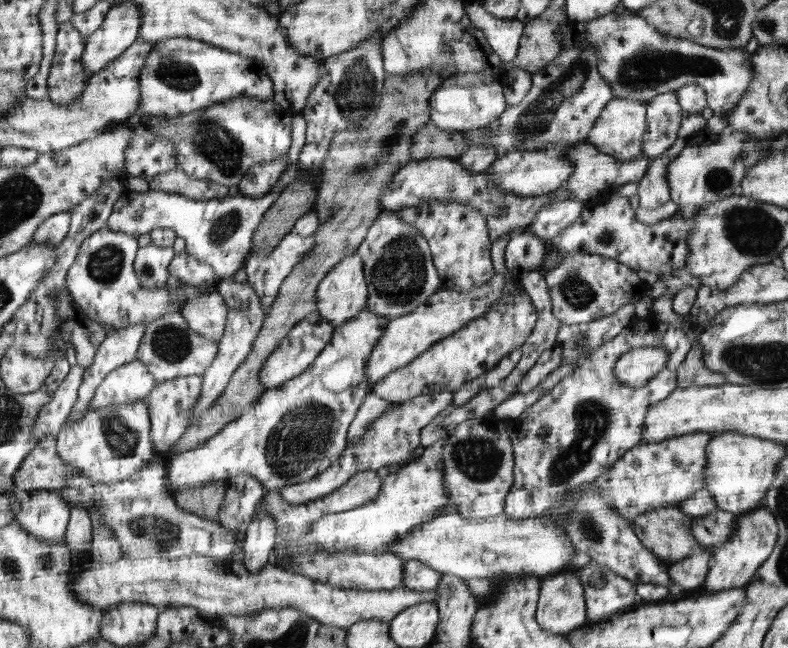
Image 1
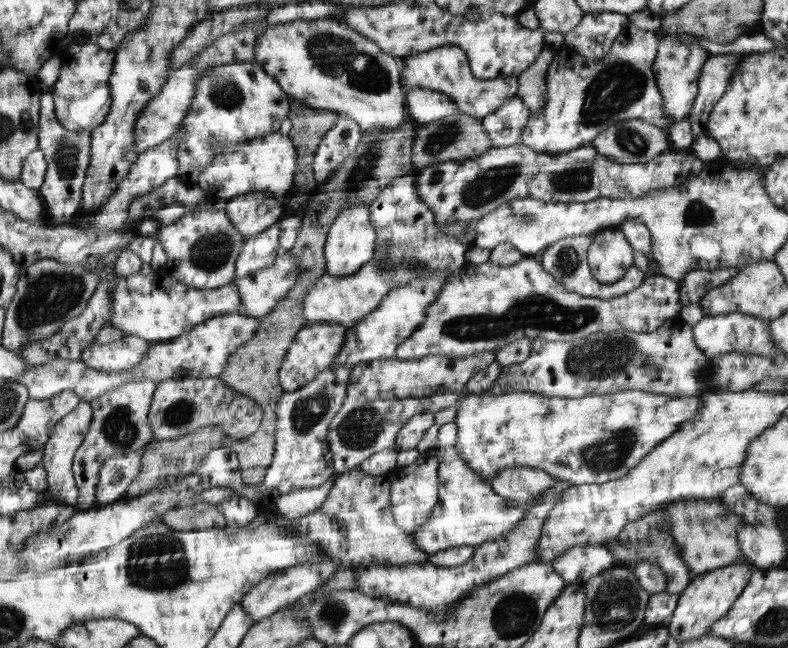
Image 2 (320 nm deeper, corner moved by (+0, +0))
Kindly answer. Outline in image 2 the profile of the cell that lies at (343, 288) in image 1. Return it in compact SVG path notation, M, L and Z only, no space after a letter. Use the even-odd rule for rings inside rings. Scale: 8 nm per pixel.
M364 203L342 209L329 230L325 242L325 266L329 275L345 277L361 270L375 254L377 231L370 220L370 206Z

